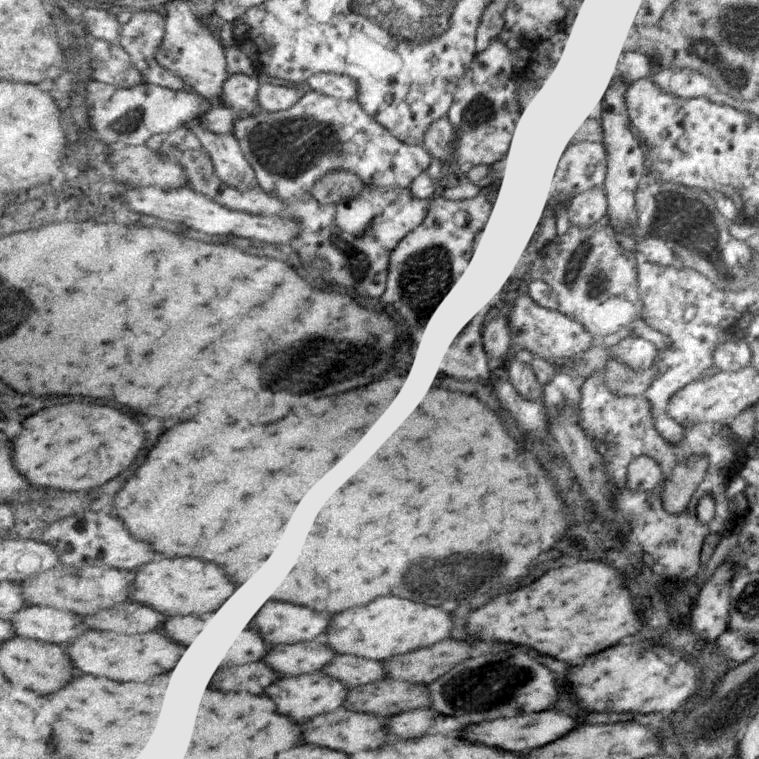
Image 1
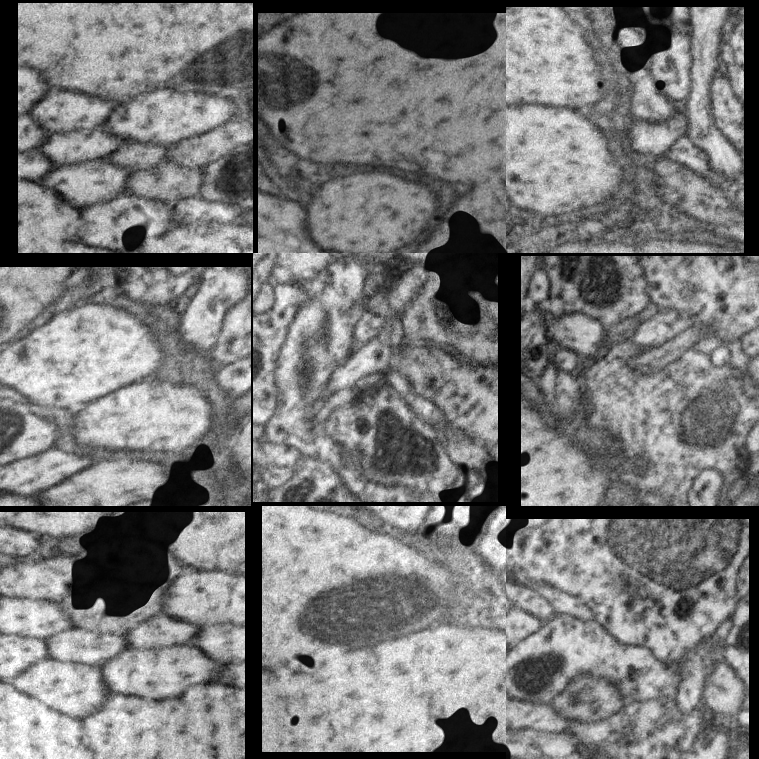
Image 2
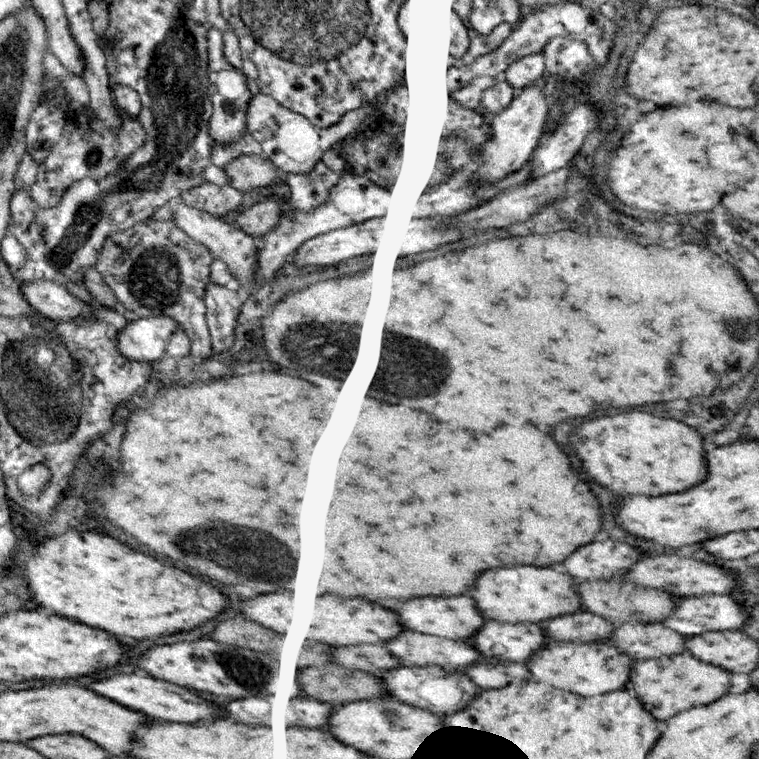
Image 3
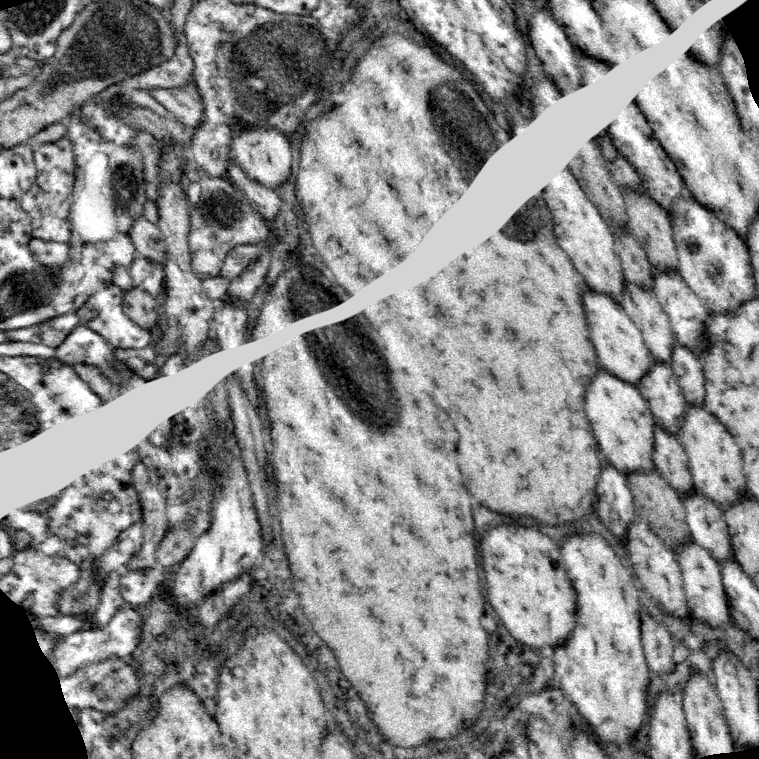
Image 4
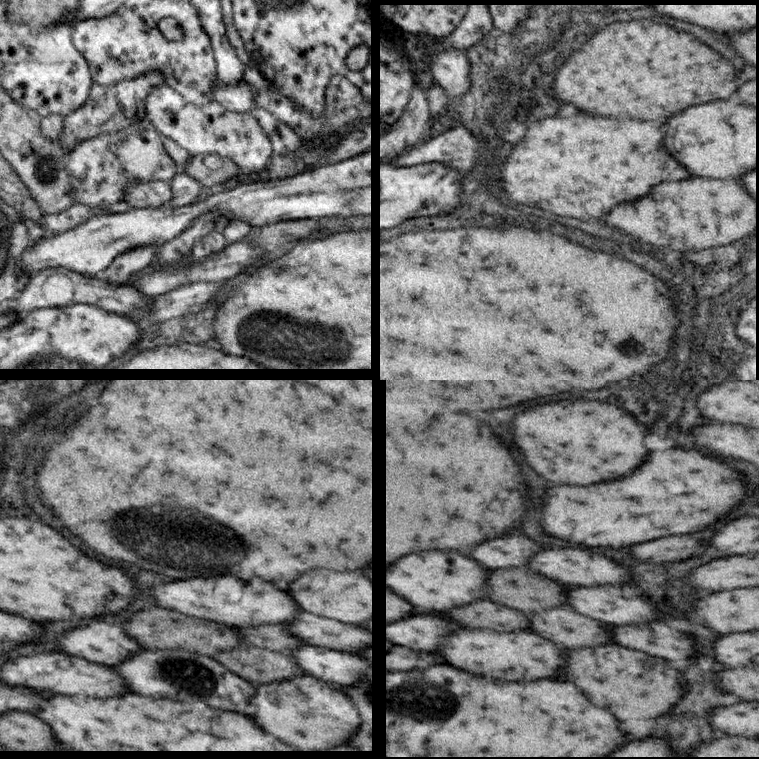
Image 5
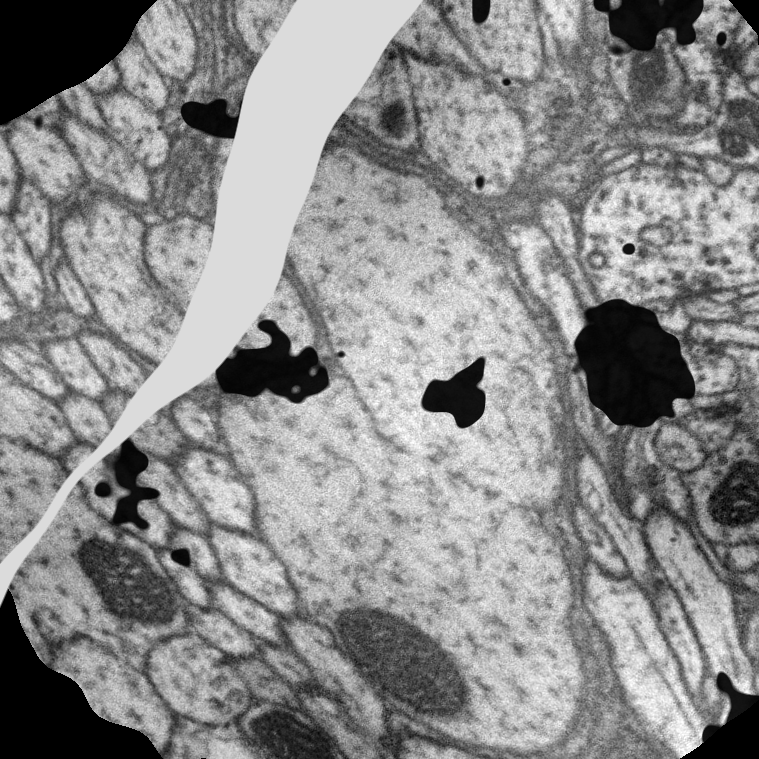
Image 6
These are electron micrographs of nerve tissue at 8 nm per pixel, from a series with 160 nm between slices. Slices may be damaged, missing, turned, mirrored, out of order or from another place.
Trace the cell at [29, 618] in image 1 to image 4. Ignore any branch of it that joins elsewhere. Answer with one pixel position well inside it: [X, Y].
[708, 526]

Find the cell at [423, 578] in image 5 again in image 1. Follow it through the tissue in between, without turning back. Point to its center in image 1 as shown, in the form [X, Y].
[175, 588]

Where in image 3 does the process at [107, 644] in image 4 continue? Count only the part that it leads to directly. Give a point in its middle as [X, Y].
[525, 72]

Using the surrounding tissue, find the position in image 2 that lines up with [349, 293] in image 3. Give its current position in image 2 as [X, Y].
[408, 540]

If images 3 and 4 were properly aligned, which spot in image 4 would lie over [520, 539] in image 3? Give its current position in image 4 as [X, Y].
[580, 463]

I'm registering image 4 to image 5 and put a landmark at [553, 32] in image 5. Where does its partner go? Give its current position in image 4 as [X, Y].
[118, 682]

